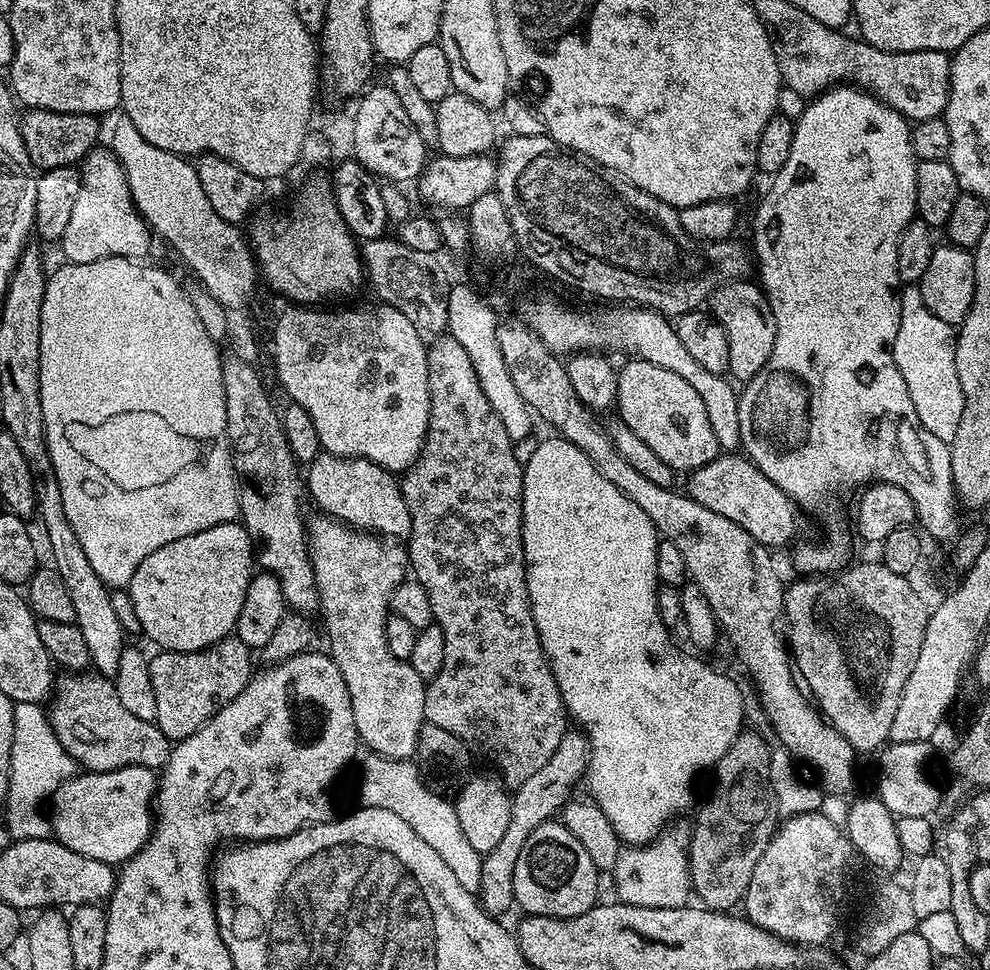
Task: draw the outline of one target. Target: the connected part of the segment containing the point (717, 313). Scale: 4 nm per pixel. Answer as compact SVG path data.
M730 280L720 285L710 297L712 317L726 330L726 342L730 342L730 366L728 372L737 381L746 382L766 366L774 350L774 314L770 310L764 290L759 283L747 280Z

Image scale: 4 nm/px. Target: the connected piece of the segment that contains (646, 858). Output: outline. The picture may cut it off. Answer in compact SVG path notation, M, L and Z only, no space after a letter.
M661 835L650 844L628 846L621 851L610 876L616 883L615 899L622 904L650 906L651 908L682 908L689 903L693 891L689 876L688 853L685 845Z

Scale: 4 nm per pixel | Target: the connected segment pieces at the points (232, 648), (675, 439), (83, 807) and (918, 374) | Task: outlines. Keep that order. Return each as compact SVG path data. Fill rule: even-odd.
M235 634L214 642L208 648L193 652L165 652L157 651L149 659L150 683L154 685L154 698L158 705L155 724L166 734L170 741L190 738L222 706L226 706L248 683L252 681L253 649L246 646Z
M632 358L627 363L624 369L619 369L616 377L615 411L620 411L617 412L619 419L624 420L626 426L630 426L630 430L634 430L634 434L638 434L638 438L642 438L642 442L646 442L646 446L650 446L650 450L662 458L662 462L666 462L677 473L691 474L696 468L706 466L706 462L721 455L722 449L718 438L714 438L714 426L710 426L706 405L702 398L698 398L694 386L686 382L686 378L678 378L678 374L670 370L662 370L662 366L654 366L654 362Z
M142 766L119 768L113 772L85 771L77 774L50 798L51 835L77 854L119 866L138 854L138 850L142 850L142 846L152 835L152 807L157 787L157 773Z
M908 286L900 292L900 317L898 318L898 334L894 334L892 357L894 366L898 366L898 374L906 381L906 390L910 390L910 402L914 402L914 411L918 414L918 422L934 434L934 438L951 441L958 430L958 418L962 418L962 386L958 386L958 370L954 366L956 338L953 325L938 318L930 312L922 300L922 294L916 286Z

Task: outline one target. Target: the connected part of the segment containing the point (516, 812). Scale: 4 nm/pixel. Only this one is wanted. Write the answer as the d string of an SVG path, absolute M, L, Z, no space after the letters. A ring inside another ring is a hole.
M569 730L564 733L562 742L558 742L558 750L550 754L546 766L542 770L537 770L522 786L518 786L511 793L510 799L510 822L506 826L505 832L502 833L502 839L494 850L483 853L484 861L482 862L482 882L478 899L480 907L488 913L489 916L497 918L503 917L503 912L508 907L516 904L514 898L514 866L518 866L518 857L522 855L522 846L526 846L526 838L538 830L538 826L549 823L552 816L561 811L572 792L576 788L576 783L585 779L588 771L588 738L583 731Z

